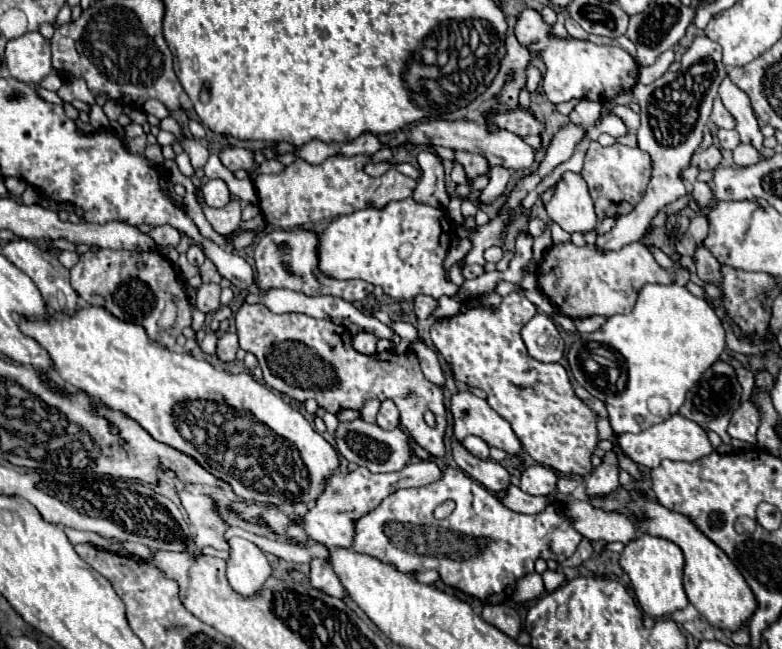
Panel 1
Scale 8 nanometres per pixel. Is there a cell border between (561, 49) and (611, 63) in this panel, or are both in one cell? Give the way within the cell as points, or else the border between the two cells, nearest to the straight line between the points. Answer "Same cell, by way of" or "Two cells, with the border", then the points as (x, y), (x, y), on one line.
Same cell, by way of (602, 60), (610, 60)

